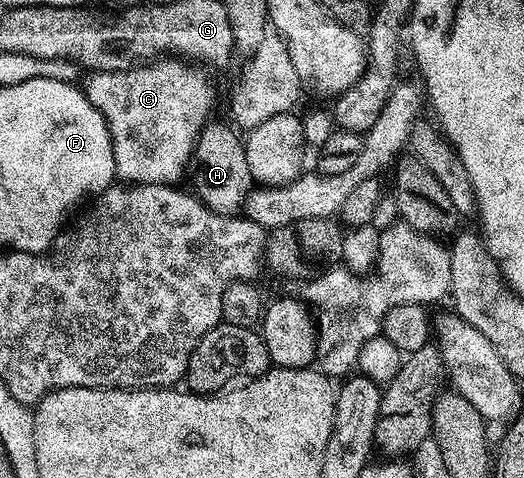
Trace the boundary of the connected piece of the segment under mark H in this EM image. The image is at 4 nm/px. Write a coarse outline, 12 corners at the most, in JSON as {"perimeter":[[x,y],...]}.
{"perimeter":[[209,120],[191,192],[224,217],[254,188],[241,134]]}

